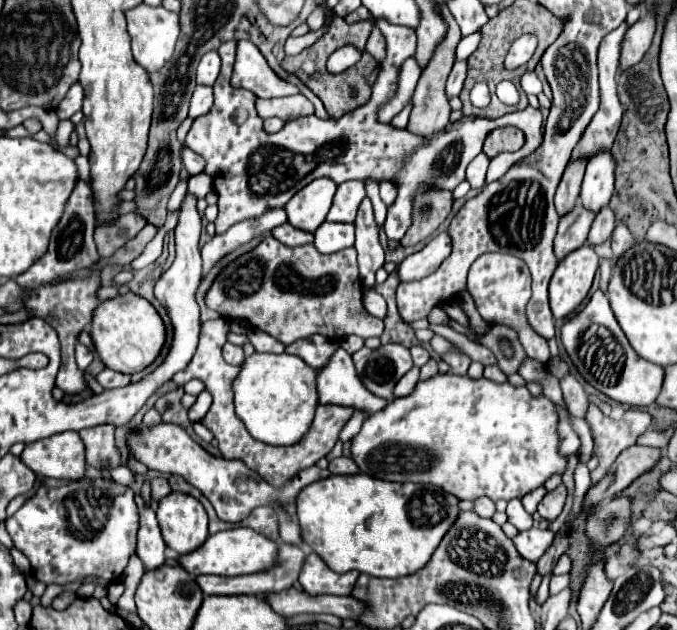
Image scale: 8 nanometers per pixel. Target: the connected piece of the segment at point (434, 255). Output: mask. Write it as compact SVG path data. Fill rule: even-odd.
M447 231L433 237L421 251L405 257L399 263L399 279L413 281L431 275L451 253L451 237Z

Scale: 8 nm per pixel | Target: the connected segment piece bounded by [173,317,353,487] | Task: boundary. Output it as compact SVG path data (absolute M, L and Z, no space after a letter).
M219 317L219 319L213 319L213 321L205 321L201 325L199 345L197 345L197 351L195 351L191 363L183 371L175 373L173 381L180 386L184 386L193 377L199 377L201 381L205 381L207 389L213 395L213 405L211 405L209 413L201 419L201 423L205 427L209 427L211 433L215 435L215 439L219 441L221 457L225 457L225 459L241 459L249 469L259 473L259 477L265 479L269 485L283 487L299 471L315 465L321 457L325 457L335 447L335 443L339 441L341 429L345 427L345 423L353 415L353 409L343 409L343 407L337 407L337 405L319 405L317 413L315 413L315 421L313 421L307 437L303 437L303 441L299 445L271 447L271 445L263 445L263 443L255 441L247 433L243 421L239 421L239 417L235 413L235 407L233 407L232 384L236 376L239 375L239 367L233 367L233 365L225 363L225 359L223 359L223 345L227 343L229 331L231 331L231 327L229 327L229 321L225 317Z

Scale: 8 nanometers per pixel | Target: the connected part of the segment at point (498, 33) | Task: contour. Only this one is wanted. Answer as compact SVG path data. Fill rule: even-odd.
M519 3L511 5L509 9L501 11L495 19L491 19L491 21L481 29L481 31L483 31L483 39L481 39L479 49L469 57L469 73L467 73L467 81L465 81L465 87L463 87L461 95L459 95L461 101L463 101L463 115L477 115L477 117L489 117L489 119L495 119L495 117L501 117L501 115L511 113L511 111L515 111L515 109L517 109L517 111L519 111L519 109L525 109L525 107L527 107L527 95L521 91L519 79L521 79L523 73L535 69L535 65L539 63L543 51L557 39L557 35L561 33L561 29L563 29L563 21L557 19L555 15L551 15L545 7L537 7L537 9L535 9L535 7L519 7ZM525 33L533 33L533 35L537 35L537 39L539 39L537 51L535 51L535 55L527 61L527 65L521 65L521 67L515 69L515 71L507 71L507 69L503 67L503 59L505 59L505 55L507 55L511 43L513 43L515 39L519 39L521 35L525 35ZM505 79L511 81L511 83L515 83L517 89L519 89L521 101L517 103L517 107L509 107L509 105L501 103L501 101L495 97L495 87L497 87L497 83L499 83L499 81L505 81ZM479 81L487 83L489 89L491 89L491 103L489 103L489 107L485 107L485 109L475 109L475 107L471 105L471 101L469 101L469 91L471 91L471 87L473 87L475 83L479 83Z

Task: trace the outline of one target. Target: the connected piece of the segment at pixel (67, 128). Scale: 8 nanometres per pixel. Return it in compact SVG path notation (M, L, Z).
M61 121L57 131L55 131L55 139L57 139L57 145L59 147L67 147L67 141L69 141L69 135L73 131L73 123L71 121Z

